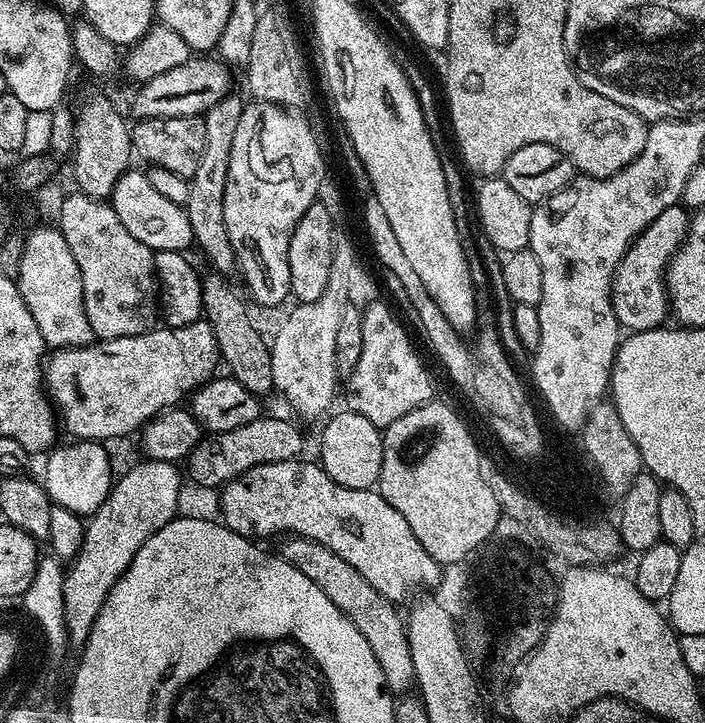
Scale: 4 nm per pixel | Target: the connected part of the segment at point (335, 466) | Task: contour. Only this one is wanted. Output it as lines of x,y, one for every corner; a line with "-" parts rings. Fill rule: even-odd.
341,410
324,428
320,436
320,457
318,463
326,475
334,478
338,486
346,486
354,490
377,487
382,470
382,450
384,437
381,429
374,426
362,414

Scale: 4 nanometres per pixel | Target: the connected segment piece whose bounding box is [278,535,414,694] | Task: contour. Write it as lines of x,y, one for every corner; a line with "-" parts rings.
285,535
279,544
278,555
290,562
290,566
302,570
306,578
313,580
326,594
326,598
330,598
330,602
334,602
334,606
338,606
338,610
342,610
342,614
346,614
346,618
350,618
350,622
358,626
358,634
362,634
362,638
370,642
370,650
374,650
374,658
378,658
378,666
389,693
407,693
414,684
412,659
406,620
401,613
400,616
396,613
397,605
378,594
378,590
374,590
374,586
370,586
370,582
366,582
366,578
362,578
362,574
358,574
358,570
354,570
350,562
342,562
342,558
334,554
334,550
301,536

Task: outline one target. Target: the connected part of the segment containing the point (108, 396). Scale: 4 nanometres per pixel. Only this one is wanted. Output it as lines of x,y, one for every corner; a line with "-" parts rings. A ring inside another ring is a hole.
201,318
187,324
186,326
178,326
170,328
167,326
156,326
151,330
138,334
137,336
127,336
126,338
114,338
113,340
97,339
95,342
82,346
81,348
62,348
53,351
46,360
46,391
54,405
55,411
58,413
59,419
62,421
62,428
69,432
69,437
78,440
98,440
101,442
109,442
108,440
116,440
119,436
128,436
132,431
143,429
144,425
154,416
159,416
161,412
179,405
180,400
186,394
191,394
200,387
201,384
207,384
213,379
214,373
218,368
218,353
216,351
216,339
212,333
212,328
208,321

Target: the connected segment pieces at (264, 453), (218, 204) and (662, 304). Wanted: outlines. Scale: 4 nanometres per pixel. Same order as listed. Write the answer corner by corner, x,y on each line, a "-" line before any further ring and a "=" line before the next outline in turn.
261,414
257,420
254,422
246,422
246,426
238,426
238,430
226,430
225,432
213,432
211,434
205,435
200,441
198,442
198,446
194,446
194,450
191,452
190,455
186,457
186,465
188,464
188,472
186,468
186,476
193,480
194,483
197,484
200,488
213,488
213,490
219,490
224,487
225,484
230,483
232,480
237,480
239,476
245,476
250,469
254,466
262,466
266,462
282,462
283,460
295,460
297,457
301,455
300,452
304,448
304,438
300,434
299,430
295,428
294,425
291,424
288,420
283,420
280,416
268,416
268,414
=
236,94
224,96
216,105
210,106
203,114
206,126
206,148
202,150
202,159
198,161
198,170
188,180
188,201
182,205
190,218
190,230
195,247
204,251
211,267
221,274
228,274
236,268
236,255
230,246
230,234
226,234
224,217
224,195
226,178
230,170
230,146
234,144
234,130
238,118
244,113
245,101
240,101
=
680,204
670,206
662,210
662,214
658,214
658,218
650,222
650,226
641,230
626,250
626,254
616,267
616,273
612,276
612,305
621,329
629,333
645,332
651,328
661,327
667,321
664,319
669,319
670,301
666,273
672,256
688,236
689,223
689,209

